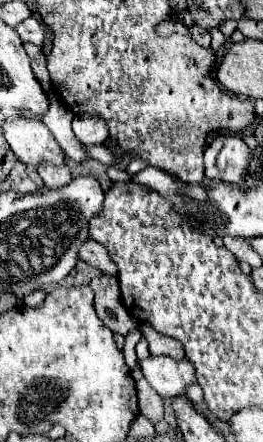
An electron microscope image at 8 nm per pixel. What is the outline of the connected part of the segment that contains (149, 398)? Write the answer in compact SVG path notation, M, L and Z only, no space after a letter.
M134 369L134 371L132 371L132 377L134 377L134 381L136 381L140 415L144 415L152 425L160 423L160 421L164 419L162 397L148 385L148 381L142 377L142 371L140 371L140 369Z

